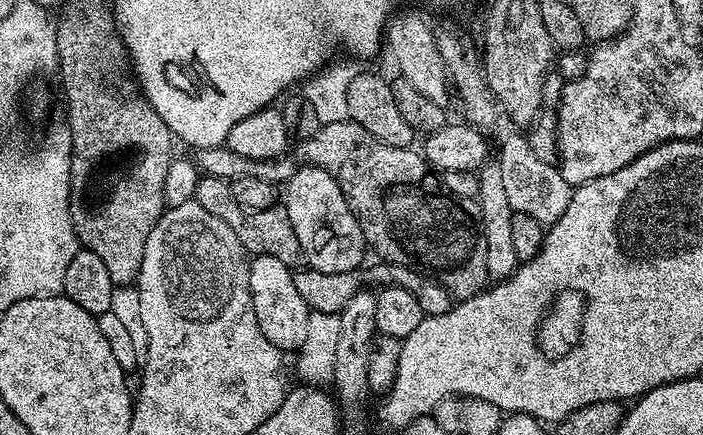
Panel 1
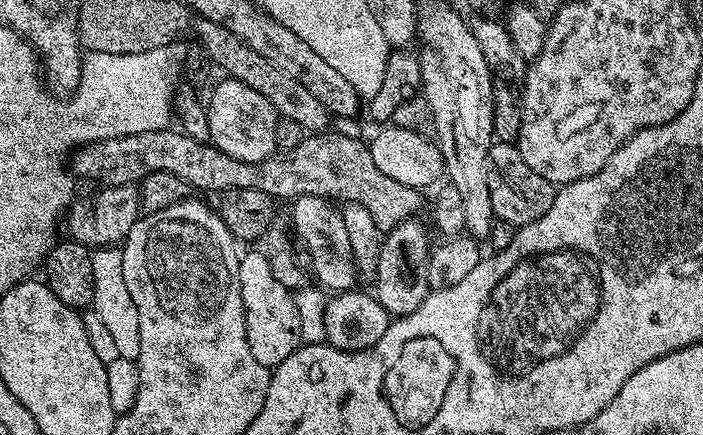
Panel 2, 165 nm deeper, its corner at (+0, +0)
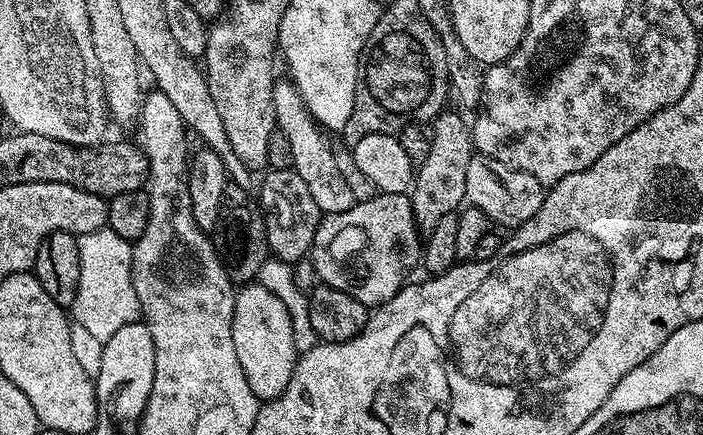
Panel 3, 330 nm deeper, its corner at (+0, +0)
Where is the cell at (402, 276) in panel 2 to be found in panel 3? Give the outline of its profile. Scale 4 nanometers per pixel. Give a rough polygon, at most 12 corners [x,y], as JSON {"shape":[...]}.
{"shape":[[445,110],[410,189],[416,227],[432,232],[465,203],[474,155],[467,119]]}

